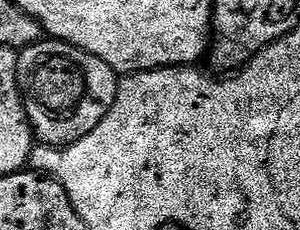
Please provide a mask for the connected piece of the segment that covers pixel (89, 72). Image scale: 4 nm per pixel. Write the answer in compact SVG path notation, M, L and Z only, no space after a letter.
M41 39L19 50L16 78L35 140L53 147L72 145L94 131L110 111L120 86L116 70L102 59L55 39Z

